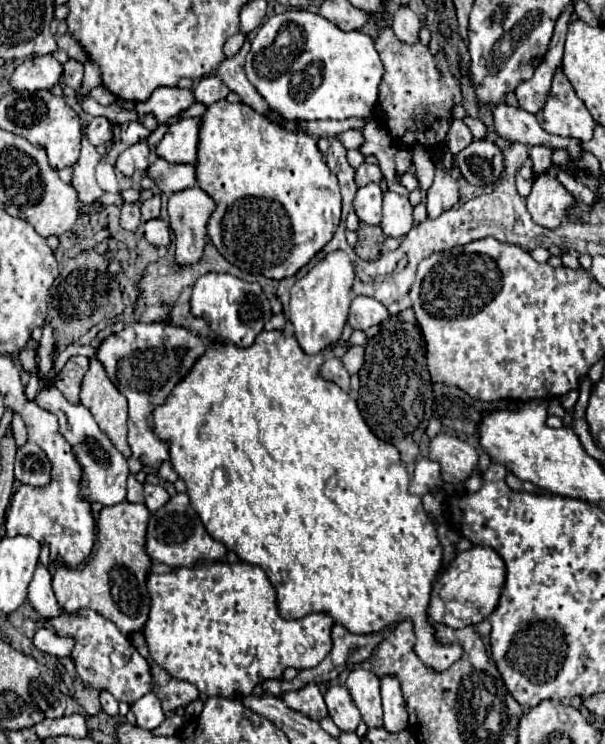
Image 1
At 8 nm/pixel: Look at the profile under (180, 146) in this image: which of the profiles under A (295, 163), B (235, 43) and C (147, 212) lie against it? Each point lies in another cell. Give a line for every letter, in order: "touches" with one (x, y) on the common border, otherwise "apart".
A: touches (197, 141)
B: apart
C: apart

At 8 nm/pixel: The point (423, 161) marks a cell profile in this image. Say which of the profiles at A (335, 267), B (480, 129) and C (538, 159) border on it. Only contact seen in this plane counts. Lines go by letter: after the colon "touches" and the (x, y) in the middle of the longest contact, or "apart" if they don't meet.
A: apart
B: apart
C: apart

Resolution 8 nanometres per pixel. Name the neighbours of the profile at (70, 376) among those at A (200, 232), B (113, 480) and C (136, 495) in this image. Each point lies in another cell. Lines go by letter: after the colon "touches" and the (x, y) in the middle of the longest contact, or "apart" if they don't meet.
A: apart
B: touches (65, 397)
C: apart

